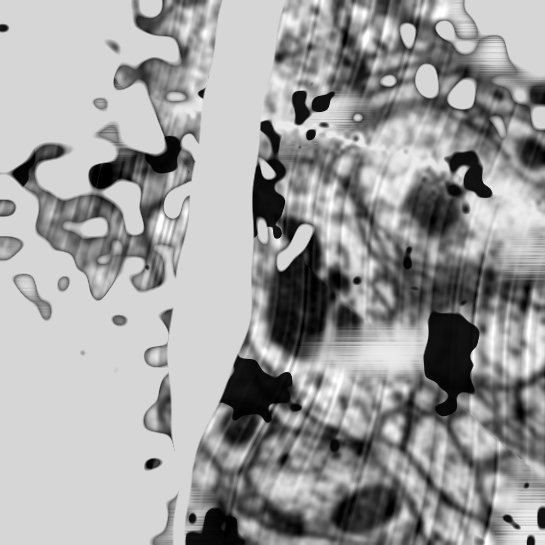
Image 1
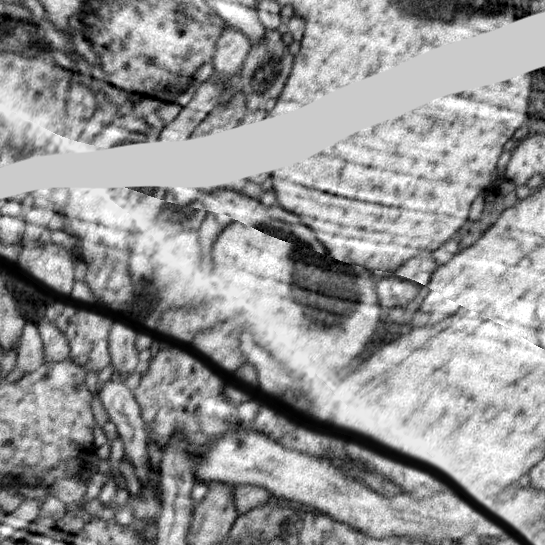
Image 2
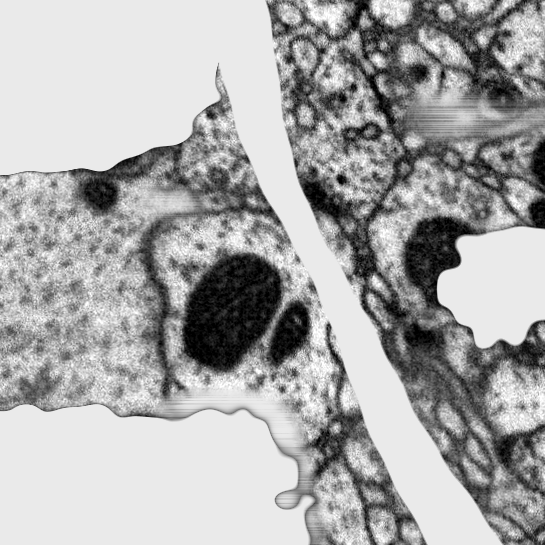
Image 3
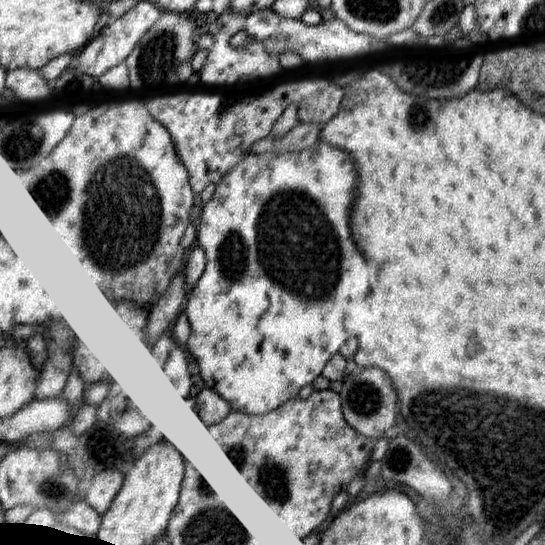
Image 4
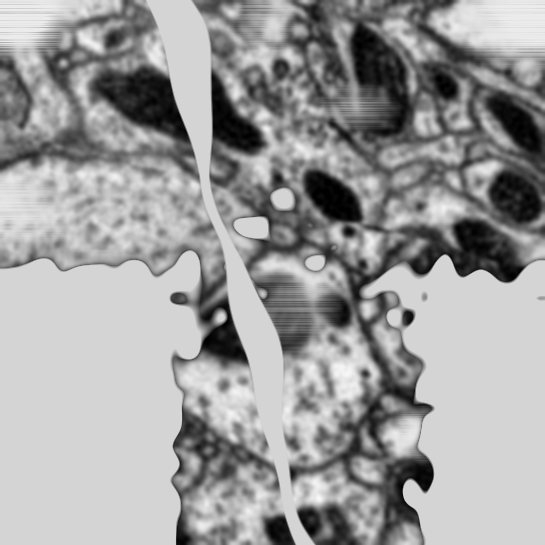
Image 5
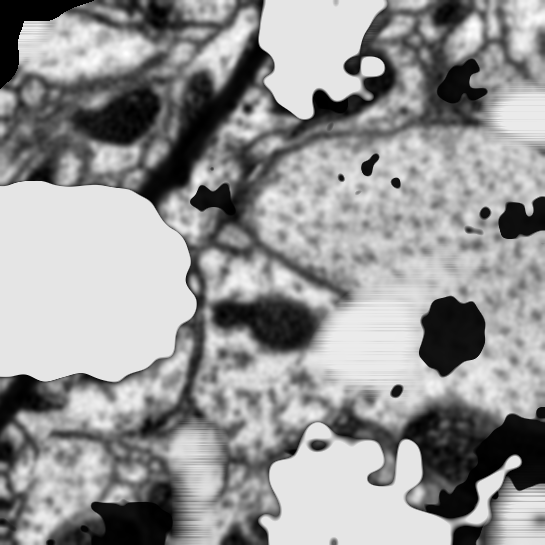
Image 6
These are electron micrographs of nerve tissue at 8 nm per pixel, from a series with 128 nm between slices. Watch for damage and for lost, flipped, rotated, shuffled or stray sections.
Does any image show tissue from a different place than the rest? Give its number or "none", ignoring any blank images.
2

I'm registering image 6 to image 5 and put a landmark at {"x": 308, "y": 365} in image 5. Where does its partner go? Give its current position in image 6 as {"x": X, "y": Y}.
{"x": 260, "y": 373}

